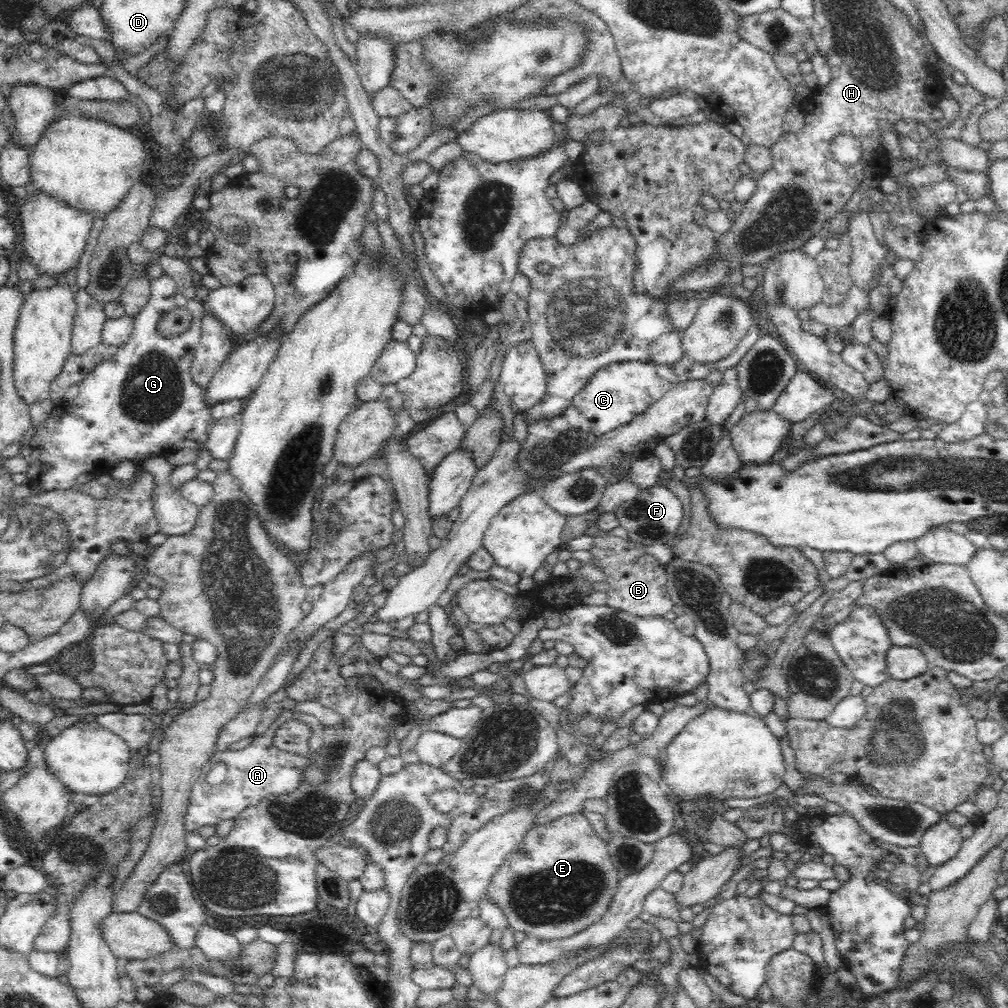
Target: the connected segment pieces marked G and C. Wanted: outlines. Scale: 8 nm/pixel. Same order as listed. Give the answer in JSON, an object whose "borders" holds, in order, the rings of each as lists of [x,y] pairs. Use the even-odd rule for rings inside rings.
{"borders":[[[[162,274],[160,278],[152,279],[151,282],[151,296],[149,302],[140,310],[139,314],[133,317],[133,332],[129,337],[129,340],[122,346],[117,348],[116,354],[111,356],[107,361],[102,361],[92,368],[92,372],[86,374],[86,378],[80,384],[80,394],[77,398],[64,399],[58,406],[55,406],[54,410],[47,415],[47,420],[44,420],[38,426],[36,433],[33,435],[32,440],[26,444],[26,448],[22,448],[21,455],[28,461],[29,467],[26,471],[28,474],[29,482],[28,485],[36,488],[43,488],[48,491],[55,490],[66,490],[74,488],[74,480],[80,474],[89,473],[92,476],[97,476],[101,474],[110,473],[112,468],[120,462],[125,460],[133,462],[134,464],[140,464],[145,458],[151,456],[163,456],[166,457],[167,454],[171,454],[175,450],[180,450],[181,448],[192,449],[194,451],[201,449],[205,446],[208,440],[208,435],[216,422],[216,419],[211,415],[211,406],[206,403],[206,390],[196,384],[196,381],[191,375],[191,366],[194,362],[195,352],[197,346],[201,340],[201,321],[203,320],[203,315],[206,311],[206,305],[203,298],[198,300],[186,300],[183,294],[180,293],[176,282],[172,279],[172,276]],[[174,309],[186,309],[188,316],[191,320],[189,328],[180,335],[177,336],[164,336],[158,331],[158,324],[160,324],[160,318]]],[[[641,360],[608,364],[596,371],[584,389],[574,396],[571,406],[590,421],[590,431],[597,439],[604,433],[632,422],[637,416],[644,415],[644,412],[656,404],[666,392],[676,388],[679,380],[674,365]]]]}

